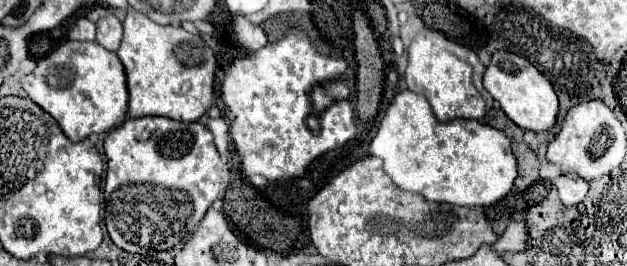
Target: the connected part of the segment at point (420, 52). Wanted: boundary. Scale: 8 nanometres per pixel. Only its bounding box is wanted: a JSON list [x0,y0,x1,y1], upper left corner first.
[405,31,489,121]

